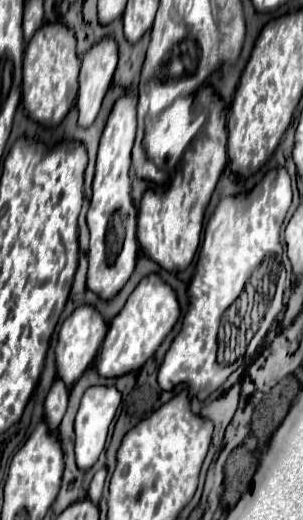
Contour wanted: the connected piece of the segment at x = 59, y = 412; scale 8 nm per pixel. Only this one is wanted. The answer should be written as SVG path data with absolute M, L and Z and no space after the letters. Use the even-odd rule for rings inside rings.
M57 379L45 399L45 423L51 433L57 431L57 427L67 411L67 397L69 397L67 385L61 379Z

